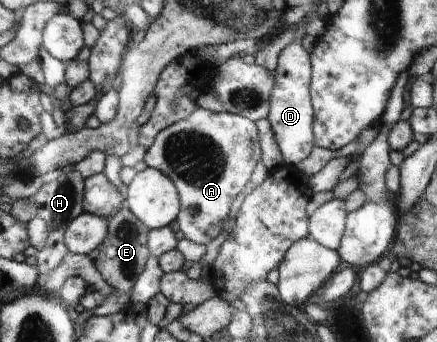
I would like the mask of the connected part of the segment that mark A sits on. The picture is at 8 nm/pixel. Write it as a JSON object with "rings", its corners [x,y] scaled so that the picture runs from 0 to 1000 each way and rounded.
{"rings":[[[455,316],[421,351],[362,389],[327,468],[387,518],[412,564],[407,664],[423,699],[474,719],[503,687],[531,588],[558,558],[581,482],[595,471],[586,365],[549,336]]]}

